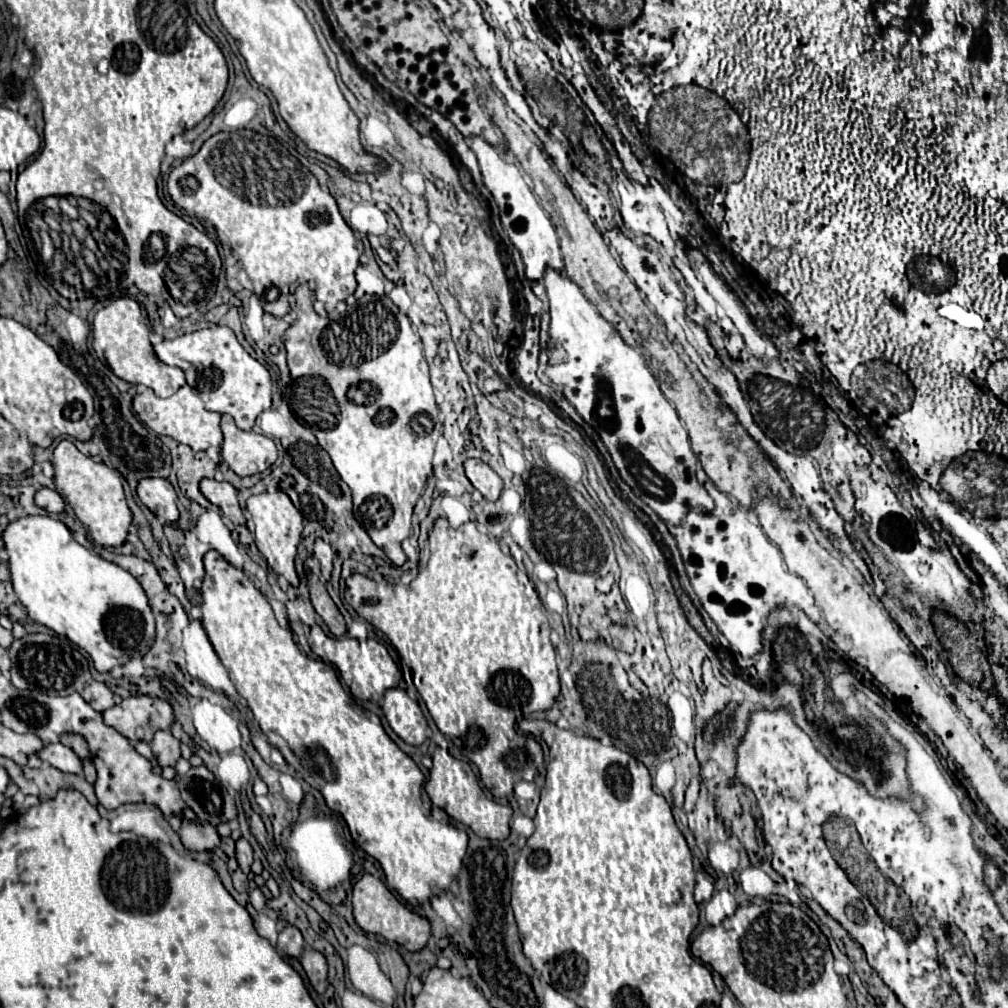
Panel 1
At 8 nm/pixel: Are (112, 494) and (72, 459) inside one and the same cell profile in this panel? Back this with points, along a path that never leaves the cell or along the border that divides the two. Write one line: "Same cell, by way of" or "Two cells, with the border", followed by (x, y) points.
Same cell, by way of (90, 475)

